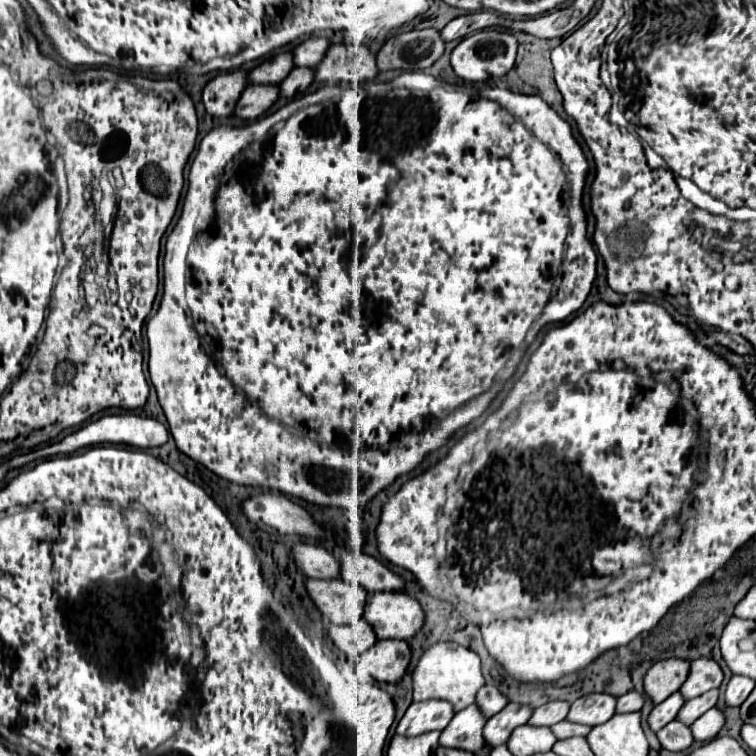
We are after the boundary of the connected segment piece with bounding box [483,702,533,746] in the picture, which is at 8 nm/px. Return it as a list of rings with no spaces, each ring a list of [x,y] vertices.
[[[507,704],[499,714],[487,720],[483,728],[483,736],[489,746],[501,746],[507,742],[511,732],[531,718],[533,708],[531,706],[521,706],[521,704]]]

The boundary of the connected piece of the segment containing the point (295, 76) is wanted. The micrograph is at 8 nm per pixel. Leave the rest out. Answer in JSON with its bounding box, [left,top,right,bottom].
[281,68,315,98]

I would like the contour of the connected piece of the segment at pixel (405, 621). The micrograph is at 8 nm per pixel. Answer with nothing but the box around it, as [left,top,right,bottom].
[365,592,425,640]

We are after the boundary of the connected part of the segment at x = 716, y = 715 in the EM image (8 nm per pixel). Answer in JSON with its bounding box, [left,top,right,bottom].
[693,708,725,742]

